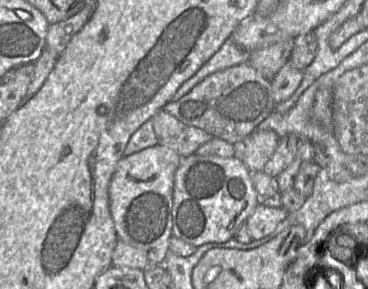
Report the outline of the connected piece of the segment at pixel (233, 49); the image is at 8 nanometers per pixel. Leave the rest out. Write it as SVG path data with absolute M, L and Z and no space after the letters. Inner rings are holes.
M228 38L220 49L178 88L171 101L178 101L208 75L232 66L247 63L249 57L250 52L243 50L231 38Z

